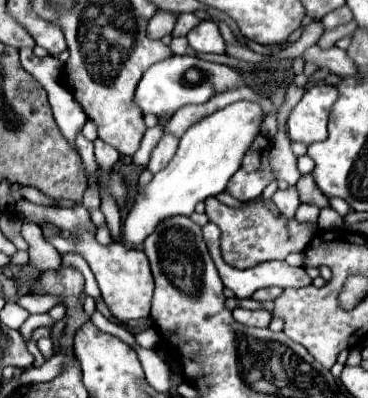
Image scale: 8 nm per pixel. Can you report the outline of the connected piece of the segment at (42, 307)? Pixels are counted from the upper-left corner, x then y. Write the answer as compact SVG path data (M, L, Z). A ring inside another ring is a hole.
M27 293L17 299L17 303L27 309L30 314L43 314L47 313L53 305L61 303L59 297L51 297L51 295L31 295Z

